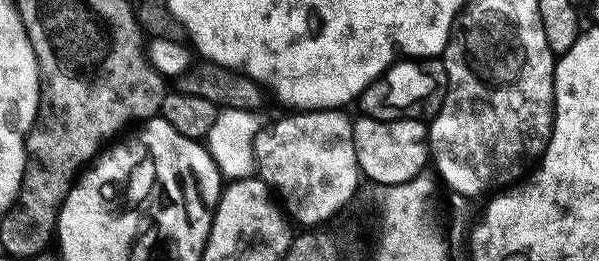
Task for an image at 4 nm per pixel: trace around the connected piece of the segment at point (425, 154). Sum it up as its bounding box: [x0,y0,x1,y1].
[352,114,429,186]

